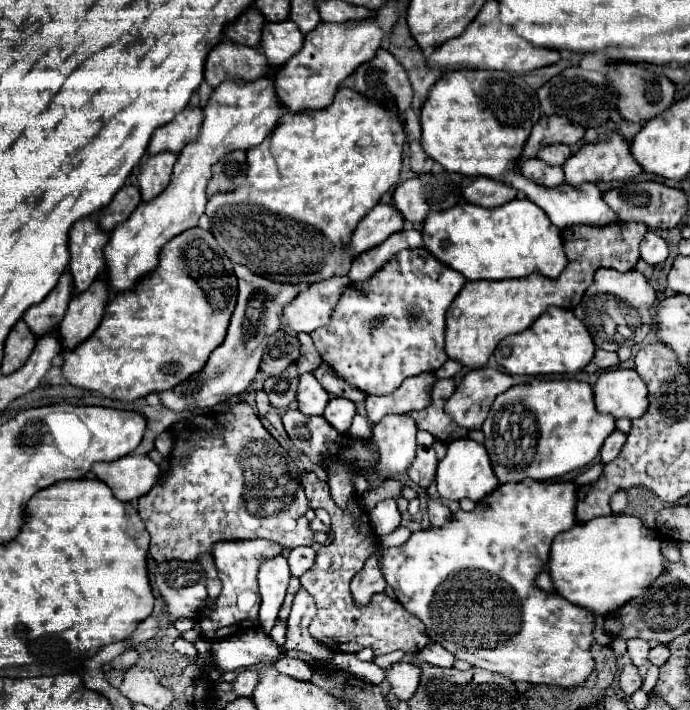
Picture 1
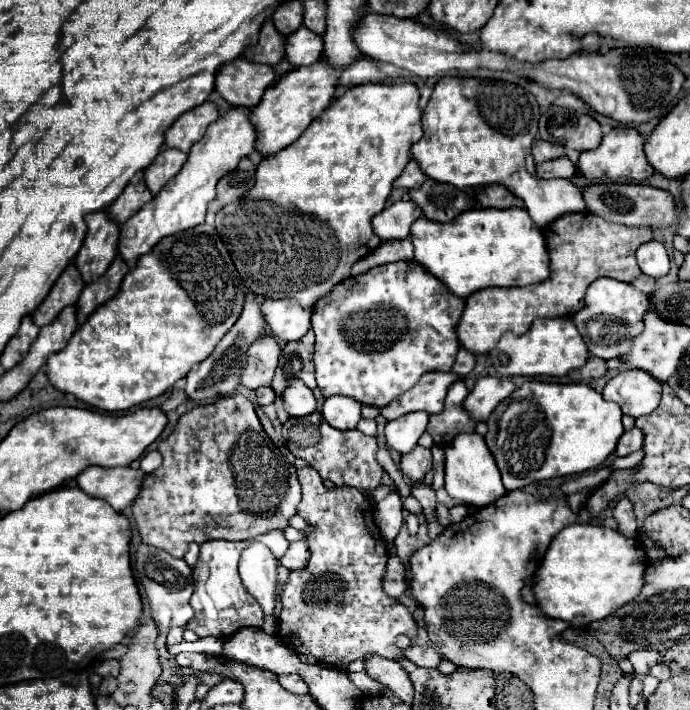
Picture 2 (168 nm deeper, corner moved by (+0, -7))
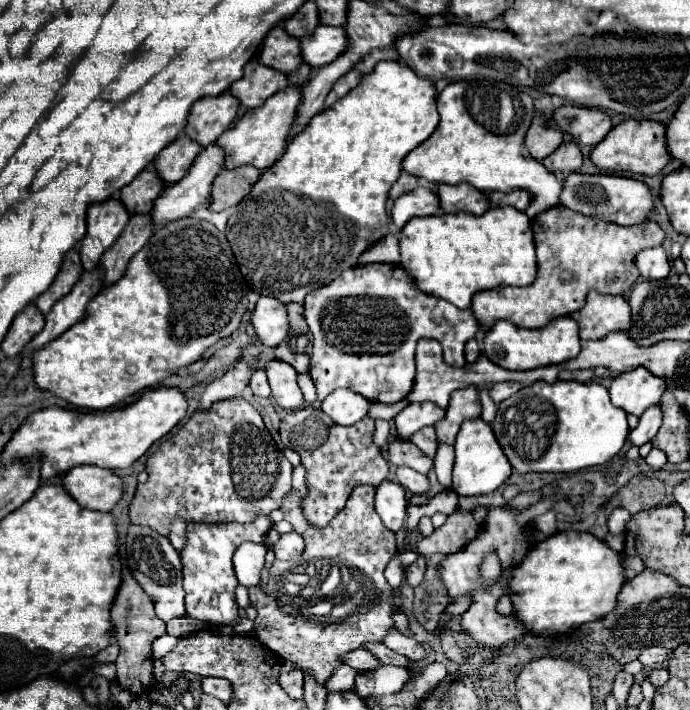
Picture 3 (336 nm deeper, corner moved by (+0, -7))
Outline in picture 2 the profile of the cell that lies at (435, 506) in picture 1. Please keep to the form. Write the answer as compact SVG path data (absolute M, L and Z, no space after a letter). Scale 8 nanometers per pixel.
M416 482L414 488L412 488L412 496L422 504L424 514L426 514L426 518L430 522L432 514L434 514L434 508L436 508L436 492L432 490L432 486L424 484L424 482Z

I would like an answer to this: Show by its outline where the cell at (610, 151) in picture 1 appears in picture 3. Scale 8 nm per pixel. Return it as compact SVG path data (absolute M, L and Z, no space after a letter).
M624 120L618 126L614 126L600 144L596 144L592 148L590 160L602 172L612 170L612 172L632 172L632 174L656 176L666 166L666 162L670 160L664 134L666 134L666 128L660 122L654 122L654 120Z

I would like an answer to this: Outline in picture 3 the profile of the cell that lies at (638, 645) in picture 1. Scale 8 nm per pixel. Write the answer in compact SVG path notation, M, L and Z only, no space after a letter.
M652 646L652 648L646 648L642 654L640 654L640 662L646 666L646 668L656 668L656 666L662 666L662 662L666 660L668 656L668 650L662 648L662 646Z

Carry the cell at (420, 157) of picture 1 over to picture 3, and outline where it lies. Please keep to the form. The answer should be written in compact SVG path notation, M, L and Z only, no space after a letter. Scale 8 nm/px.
M402 172L400 178L394 182L394 186L390 190L390 198L396 200L398 196L402 196L402 194L406 194L410 190L416 190L416 188L418 188L418 178L412 176L412 174L408 174L408 172Z

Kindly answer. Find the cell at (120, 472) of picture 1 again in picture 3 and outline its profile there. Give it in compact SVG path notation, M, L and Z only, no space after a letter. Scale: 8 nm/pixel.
M76 466L64 476L64 488L84 508L112 512L122 500L122 478L98 466Z

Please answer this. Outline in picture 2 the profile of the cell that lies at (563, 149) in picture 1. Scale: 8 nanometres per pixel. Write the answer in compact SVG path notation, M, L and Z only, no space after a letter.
M536 138L534 144L532 144L532 156L534 156L536 164L546 162L546 160L554 160L554 158L564 156L564 146Z

